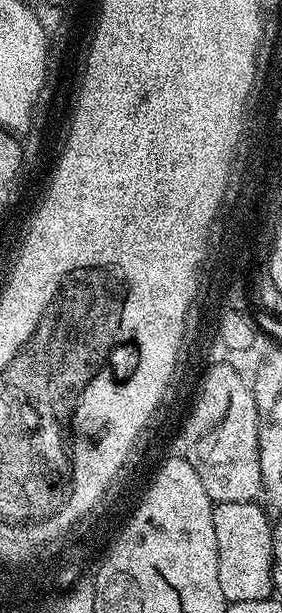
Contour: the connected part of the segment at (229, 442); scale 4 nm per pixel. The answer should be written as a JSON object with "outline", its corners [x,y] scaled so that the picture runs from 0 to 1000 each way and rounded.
{"outline":[[[755,595],[706,626],[706,643],[663,679],[663,693],[652,698],[645,693],[642,737],[670,760],[699,767],[727,806],[741,806],[762,822],[894,819],[922,808],[915,693],[894,628],[862,622],[858,610],[826,595]]]}

